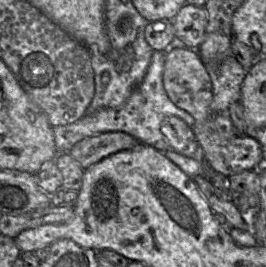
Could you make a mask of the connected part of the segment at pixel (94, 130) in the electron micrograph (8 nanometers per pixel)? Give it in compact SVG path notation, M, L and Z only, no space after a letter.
M154 51L151 62L143 81L132 92L128 100L118 108L103 108L92 114L85 114L73 124L53 127L57 153L69 153L81 140L107 132L124 132L139 141L163 152L168 159L176 164L187 175L194 178L206 175L206 163L202 159L188 158L173 151L167 138L161 132L161 125L167 116L176 116L190 127L194 124L193 117L178 108L168 97L163 85L163 72L166 60L165 51Z

